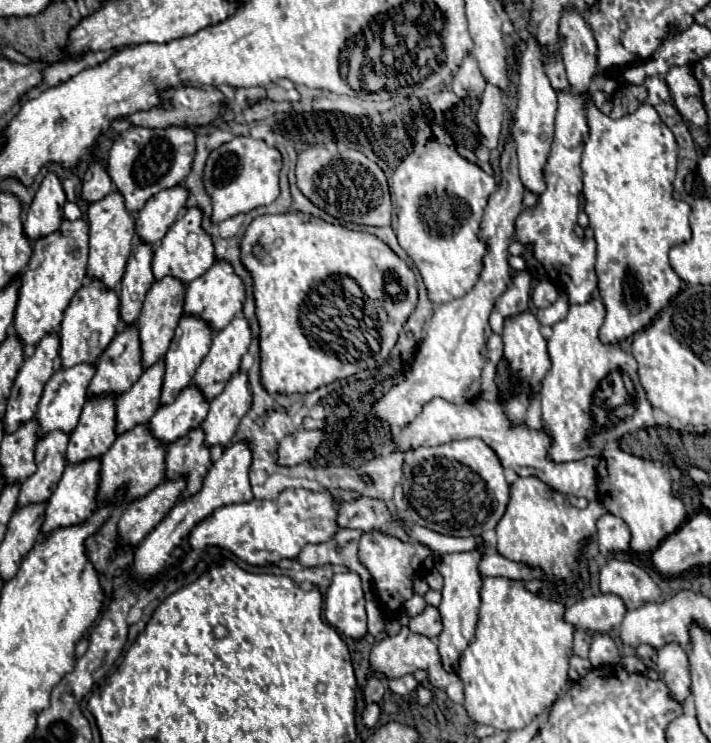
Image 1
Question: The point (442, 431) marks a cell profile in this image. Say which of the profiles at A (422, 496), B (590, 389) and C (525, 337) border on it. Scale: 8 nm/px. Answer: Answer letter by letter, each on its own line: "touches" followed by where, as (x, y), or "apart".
A: touches (461, 439)
B: touches (563, 461)
C: touches (508, 415)

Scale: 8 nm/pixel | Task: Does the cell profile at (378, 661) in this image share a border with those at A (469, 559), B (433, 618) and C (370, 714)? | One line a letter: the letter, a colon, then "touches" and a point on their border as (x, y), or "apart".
A: touches (441, 661)
B: touches (420, 634)
C: apart

